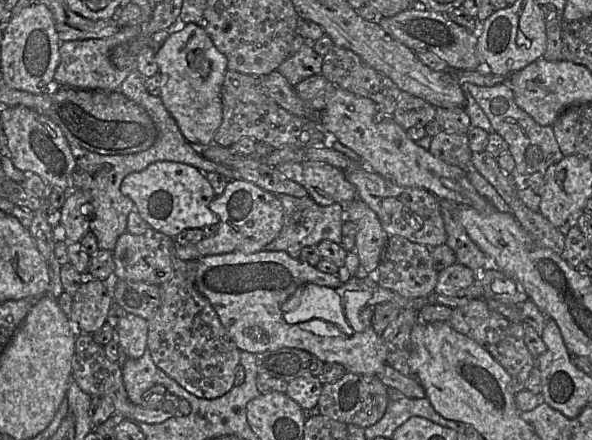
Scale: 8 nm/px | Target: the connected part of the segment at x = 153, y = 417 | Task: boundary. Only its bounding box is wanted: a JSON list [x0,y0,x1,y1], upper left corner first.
[72,333,181,424]

